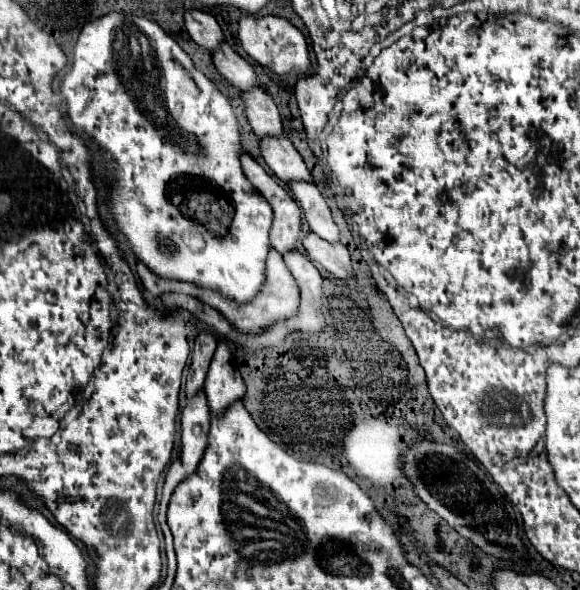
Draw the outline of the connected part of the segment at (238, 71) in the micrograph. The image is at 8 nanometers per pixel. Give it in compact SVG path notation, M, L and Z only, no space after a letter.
M227 42L221 44L217 52L213 52L213 64L233 86L237 86L243 92L261 88L255 68L247 60L243 60Z

